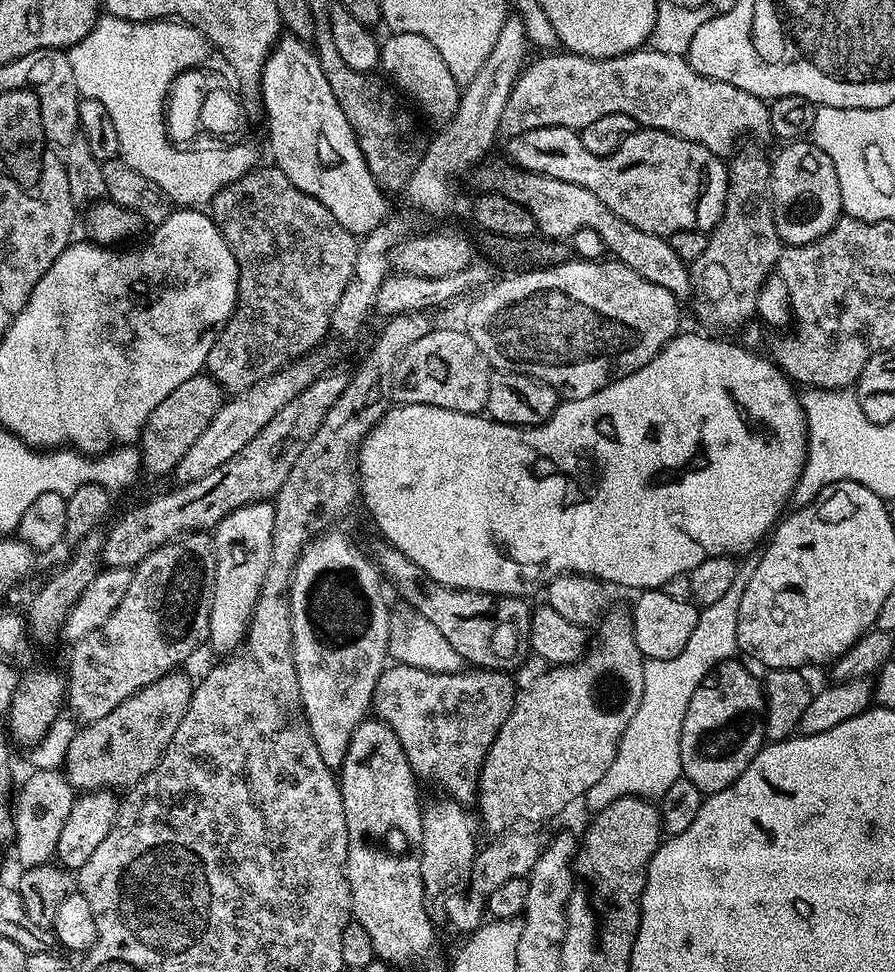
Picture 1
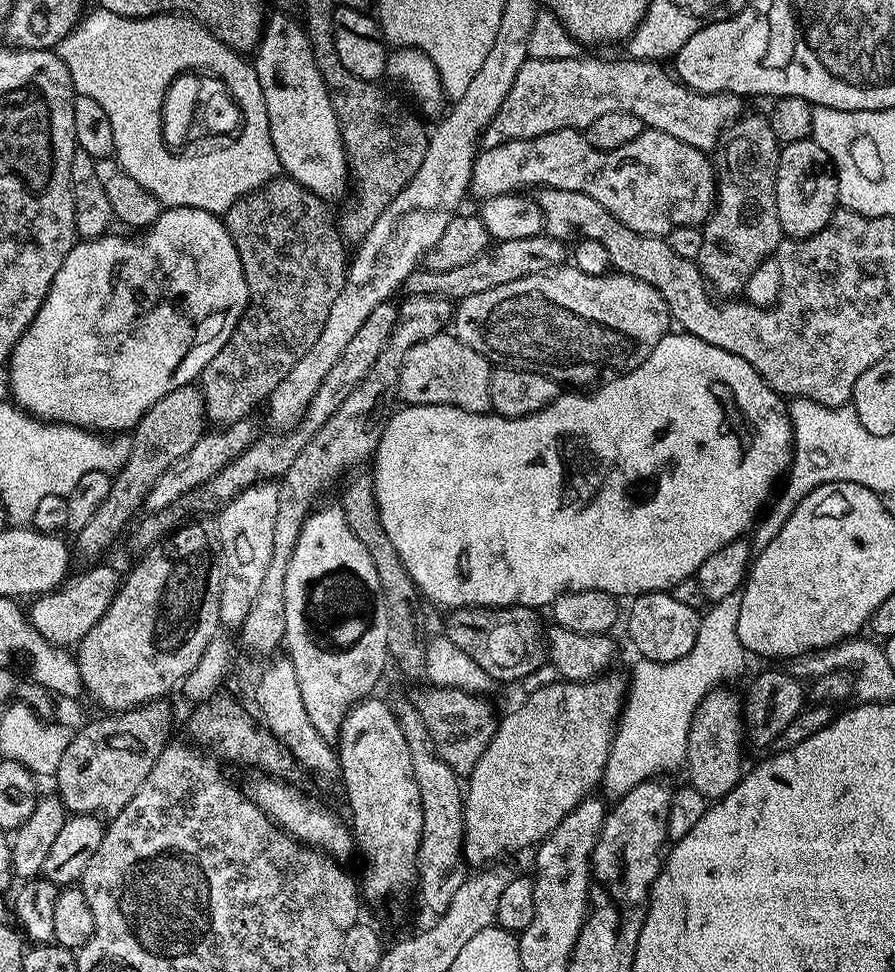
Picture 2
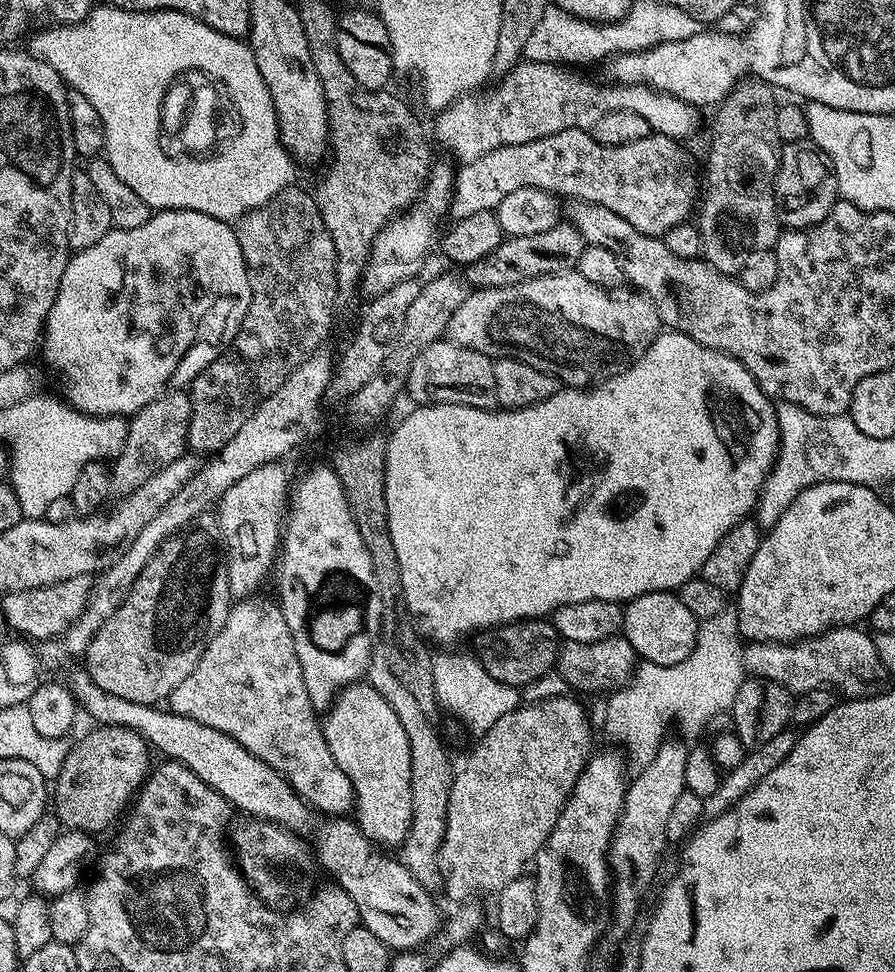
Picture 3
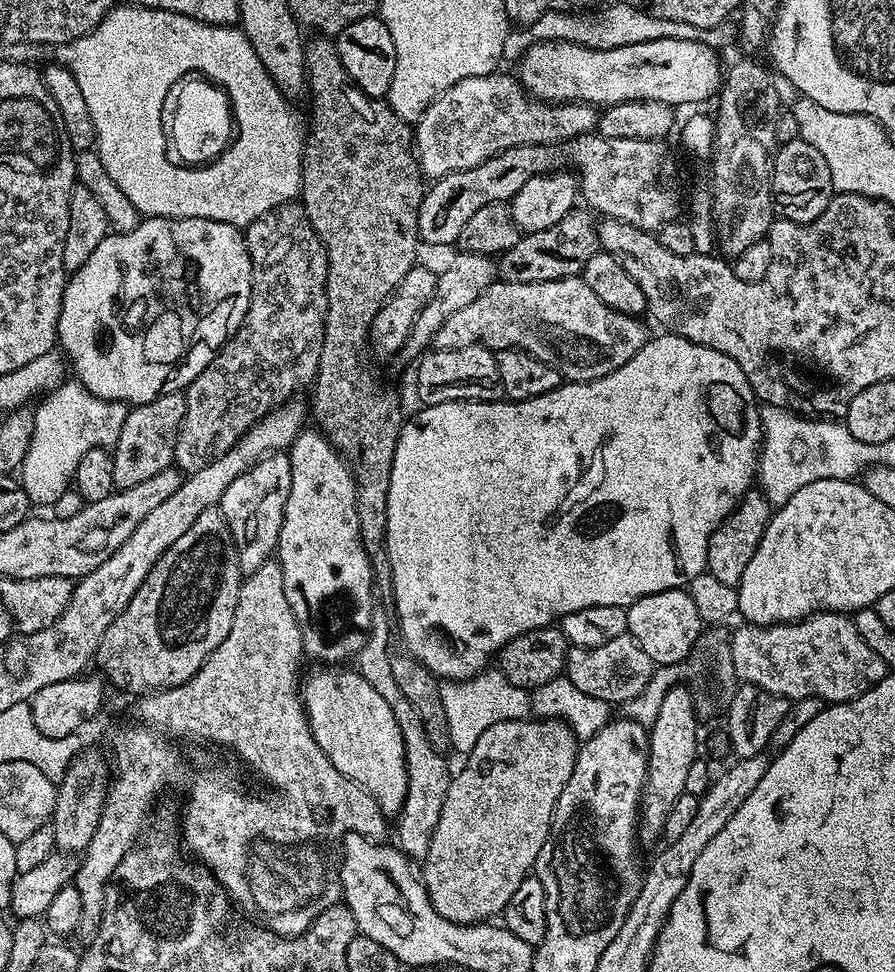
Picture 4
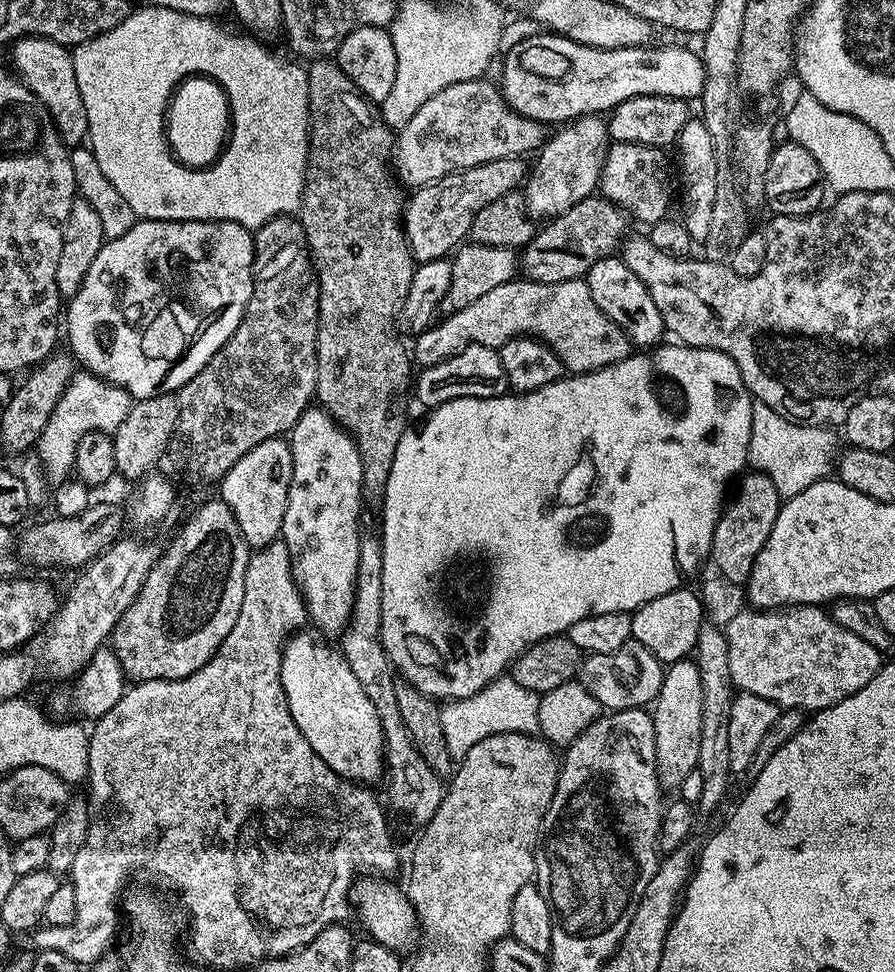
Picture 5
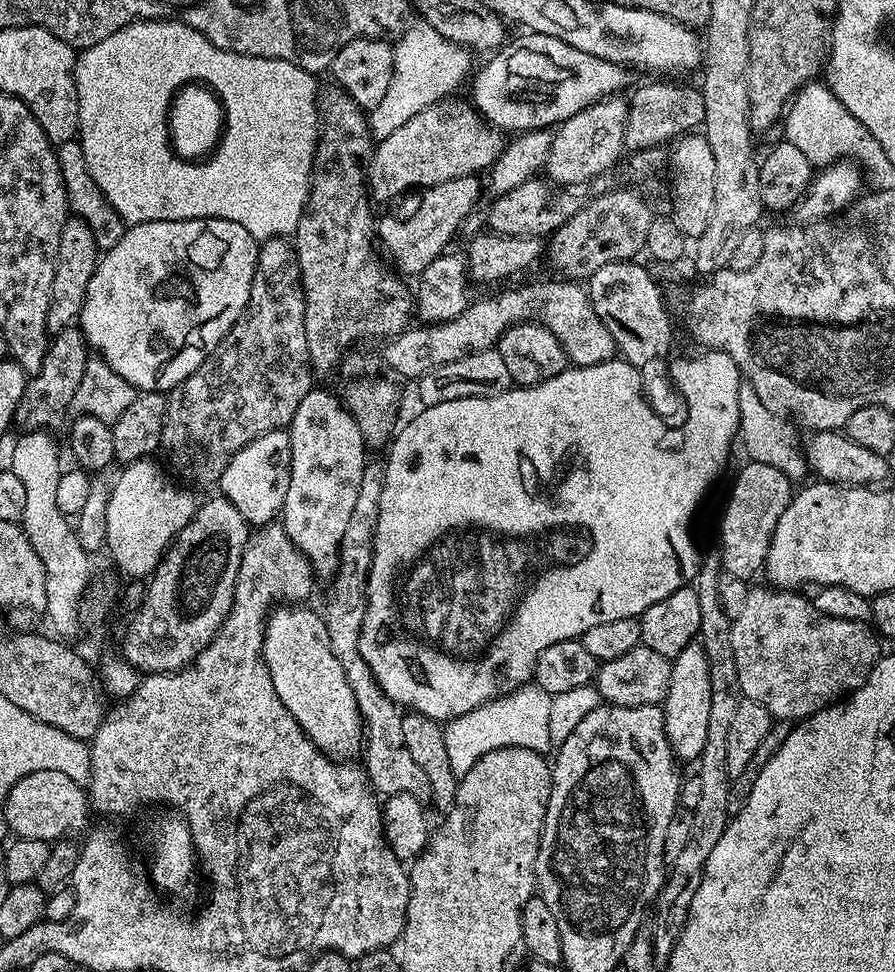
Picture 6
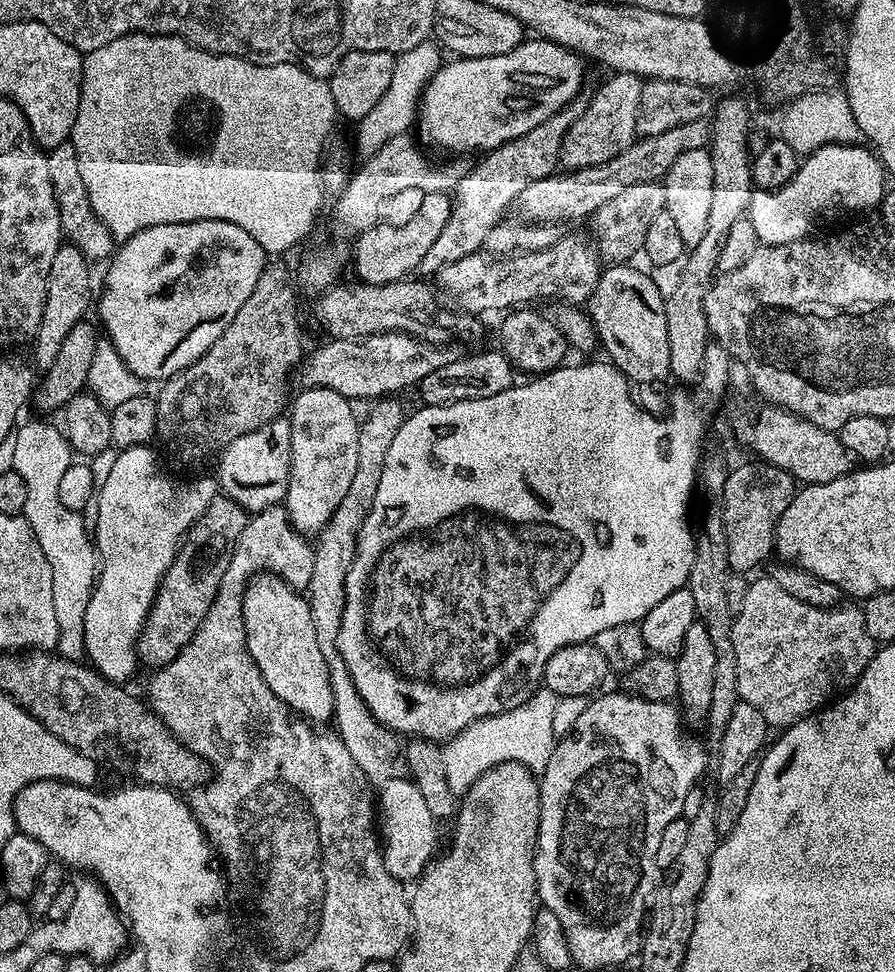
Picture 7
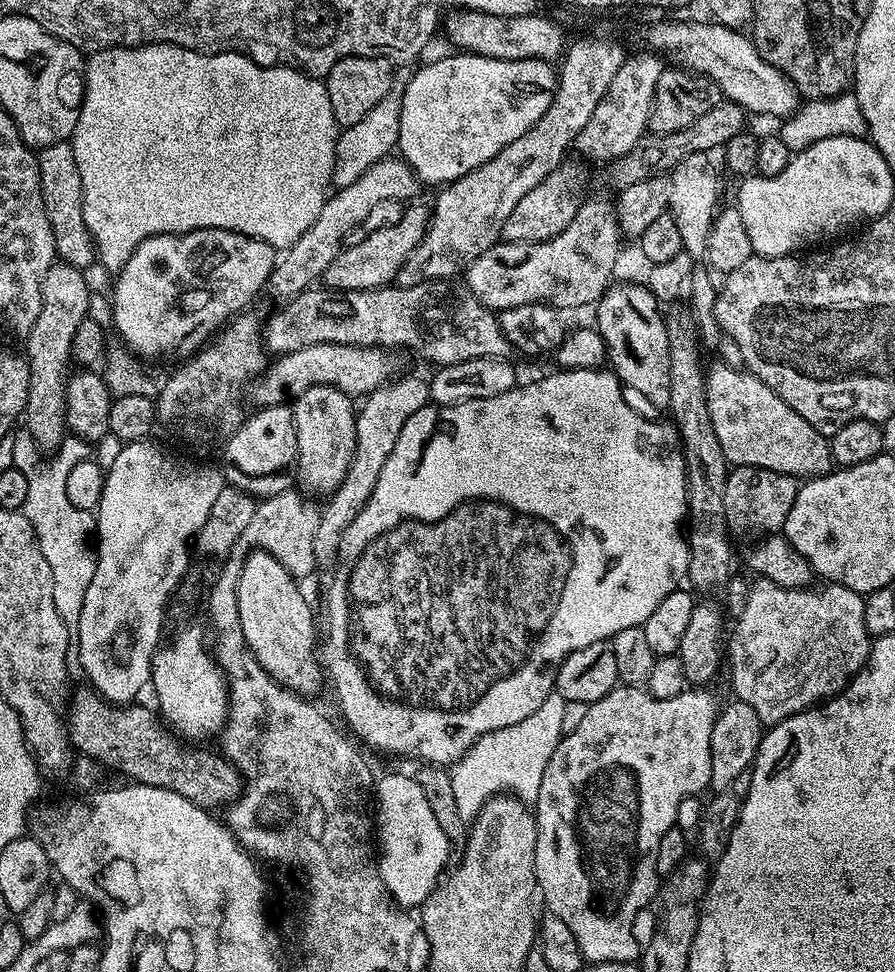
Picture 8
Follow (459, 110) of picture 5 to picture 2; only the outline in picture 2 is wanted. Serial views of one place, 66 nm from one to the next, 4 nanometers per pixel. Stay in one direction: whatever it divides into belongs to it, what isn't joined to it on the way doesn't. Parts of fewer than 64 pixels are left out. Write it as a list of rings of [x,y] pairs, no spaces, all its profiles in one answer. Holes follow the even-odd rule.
[[[586,56],[525,60],[522,70],[518,70],[518,78],[514,78],[514,86],[510,86],[510,94],[506,94],[506,100],[488,123],[482,137],[483,147],[493,148],[504,140],[538,138],[563,128],[583,130],[590,122],[602,118],[602,114],[622,110],[622,114],[634,114],[634,118],[644,123],[645,129],[674,134],[674,138],[711,153],[725,128],[742,115],[741,97],[731,92],[709,96],[705,92],[695,92],[680,83],[671,71],[664,72],[663,63],[631,58],[595,60]]]

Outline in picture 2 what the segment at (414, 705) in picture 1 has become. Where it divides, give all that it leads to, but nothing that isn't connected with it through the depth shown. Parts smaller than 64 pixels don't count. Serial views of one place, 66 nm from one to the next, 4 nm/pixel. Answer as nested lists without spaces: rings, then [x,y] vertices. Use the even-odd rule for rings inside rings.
[[[424,686],[414,696],[414,703],[420,711],[422,722],[426,722],[426,730],[437,754],[458,774],[467,774],[474,770],[478,758],[482,758],[482,750],[486,750],[496,733],[498,716],[492,713],[491,706],[484,699],[483,695],[474,692],[435,686]]]

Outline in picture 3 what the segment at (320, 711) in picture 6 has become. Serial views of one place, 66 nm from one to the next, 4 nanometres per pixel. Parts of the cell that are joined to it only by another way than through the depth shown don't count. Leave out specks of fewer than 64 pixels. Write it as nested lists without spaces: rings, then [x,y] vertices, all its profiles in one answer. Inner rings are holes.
[[[357,682],[336,693],[326,715],[322,727],[330,754],[354,786],[356,823],[377,846],[403,845],[412,825],[412,751],[398,714],[371,684]]]

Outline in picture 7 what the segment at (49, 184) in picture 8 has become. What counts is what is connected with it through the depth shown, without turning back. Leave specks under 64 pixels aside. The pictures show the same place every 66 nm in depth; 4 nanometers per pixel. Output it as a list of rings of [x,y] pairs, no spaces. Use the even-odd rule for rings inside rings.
[[[69,142],[60,144],[47,153],[50,166],[50,182],[54,186],[54,198],[58,202],[60,230],[67,243],[75,244],[78,250],[90,262],[107,261],[114,252],[114,237],[110,230],[94,214],[94,206],[90,206],[90,194],[86,190],[86,182],[82,182],[82,174],[78,170],[78,154],[74,154],[74,146]]]

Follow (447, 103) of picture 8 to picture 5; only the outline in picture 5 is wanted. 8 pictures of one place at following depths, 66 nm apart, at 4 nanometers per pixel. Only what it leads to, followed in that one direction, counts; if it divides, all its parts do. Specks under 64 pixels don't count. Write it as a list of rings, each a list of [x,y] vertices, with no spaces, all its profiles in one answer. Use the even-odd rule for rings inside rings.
[[[537,34],[518,42],[509,52],[503,53],[504,65],[500,68],[498,87],[513,110],[546,126],[560,126],[577,120],[579,116],[611,113],[626,98],[642,94],[669,96],[679,100],[695,101],[704,92],[704,62],[688,48],[595,48],[574,42],[565,36]]]

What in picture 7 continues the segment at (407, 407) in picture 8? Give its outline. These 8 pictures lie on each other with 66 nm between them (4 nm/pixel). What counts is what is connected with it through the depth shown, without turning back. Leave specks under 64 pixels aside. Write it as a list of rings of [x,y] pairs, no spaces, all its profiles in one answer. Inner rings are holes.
[[[377,399],[365,416],[363,413],[358,434],[358,470],[350,481],[349,493],[346,498],[342,498],[342,506],[338,506],[328,525],[318,533],[314,544],[314,574],[306,589],[310,614],[314,618],[314,630],[318,634],[318,646],[326,658],[330,674],[334,728],[346,750],[350,750],[350,758],[358,762],[362,774],[366,774],[370,782],[387,782],[403,777],[406,772],[404,748],[401,737],[384,724],[379,724],[372,717],[372,712],[364,704],[364,700],[356,693],[352,675],[340,656],[336,639],[342,622],[346,574],[352,565],[352,555],[356,552],[356,539],[362,530],[362,524],[366,522],[366,514],[370,514],[370,506],[374,506],[374,494],[378,494],[378,482],[382,482],[382,466],[386,466],[390,442],[394,442],[394,434],[398,434],[406,419],[406,411],[404,412],[403,406],[396,400],[399,399]]]

